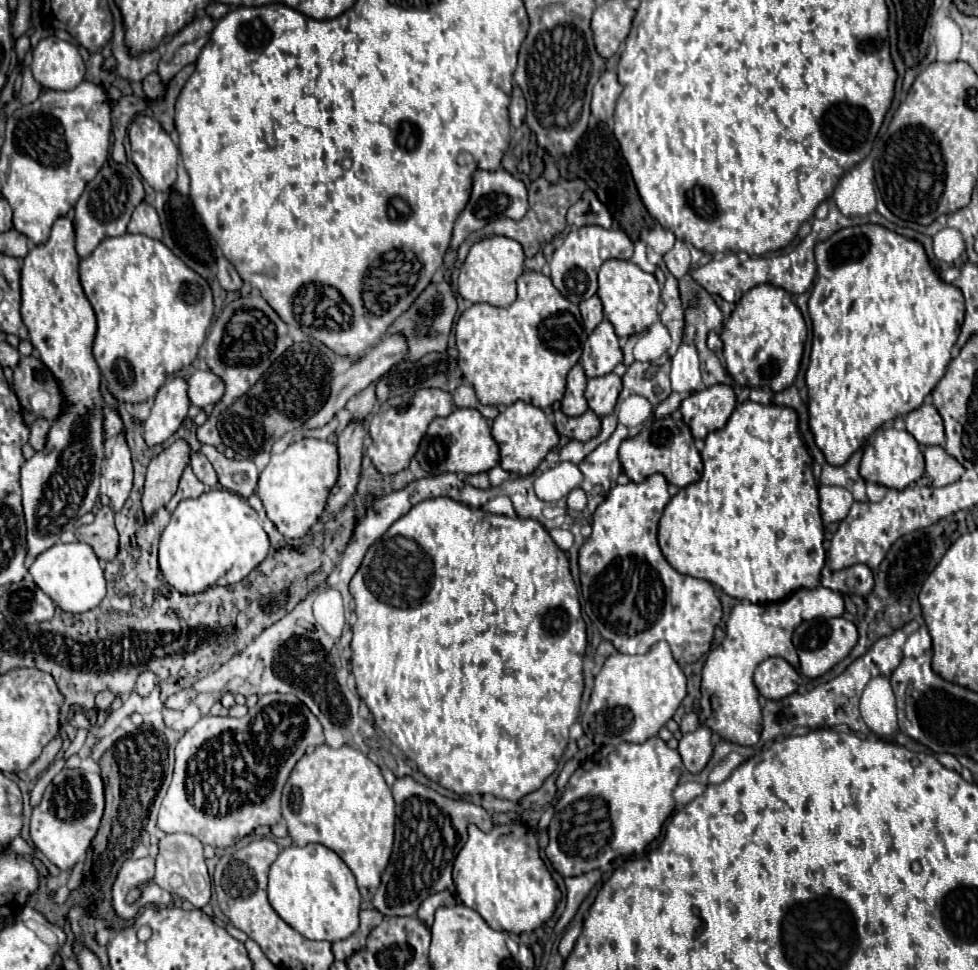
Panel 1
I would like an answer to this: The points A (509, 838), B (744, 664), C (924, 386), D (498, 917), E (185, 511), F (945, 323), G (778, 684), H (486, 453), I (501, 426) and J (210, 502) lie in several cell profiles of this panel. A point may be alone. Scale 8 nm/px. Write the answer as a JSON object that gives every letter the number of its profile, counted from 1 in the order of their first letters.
{"A":1,"B":2,"C":3,"D":1,"E":4,"F":3,"G":5,"H":6,"I":7,"J":4}

